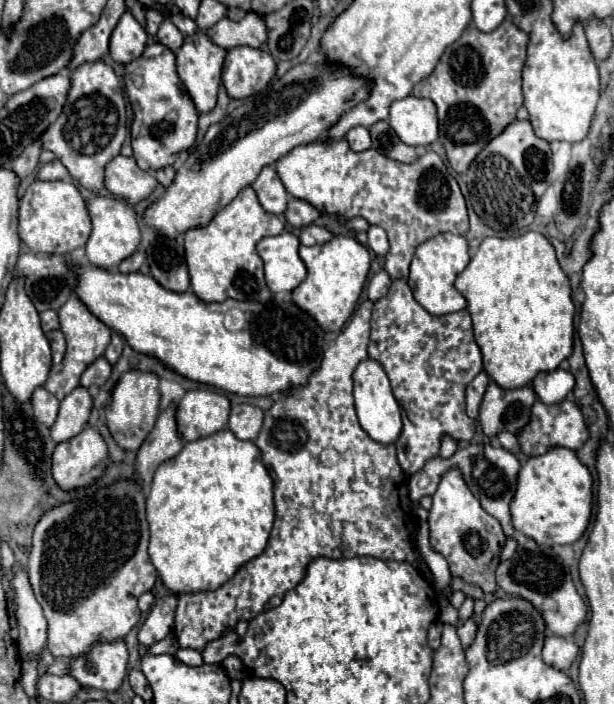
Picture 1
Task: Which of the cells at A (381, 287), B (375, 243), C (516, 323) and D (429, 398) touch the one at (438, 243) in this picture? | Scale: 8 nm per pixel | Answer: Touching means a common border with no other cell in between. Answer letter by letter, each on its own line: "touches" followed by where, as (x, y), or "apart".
A: apart
B: apart
C: touches (456, 288)
D: touches (424, 307)

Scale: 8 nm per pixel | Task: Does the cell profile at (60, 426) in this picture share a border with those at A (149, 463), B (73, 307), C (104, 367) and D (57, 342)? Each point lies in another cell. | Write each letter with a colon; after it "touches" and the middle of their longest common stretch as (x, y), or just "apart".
A: apart
B: touches (69, 393)
C: touches (84, 387)
D: apart

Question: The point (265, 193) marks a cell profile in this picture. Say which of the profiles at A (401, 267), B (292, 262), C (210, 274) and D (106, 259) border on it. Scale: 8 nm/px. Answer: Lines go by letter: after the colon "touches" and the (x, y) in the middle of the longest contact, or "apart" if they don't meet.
A: touches (281, 180)
B: apart
C: touches (262, 205)
D: apart

